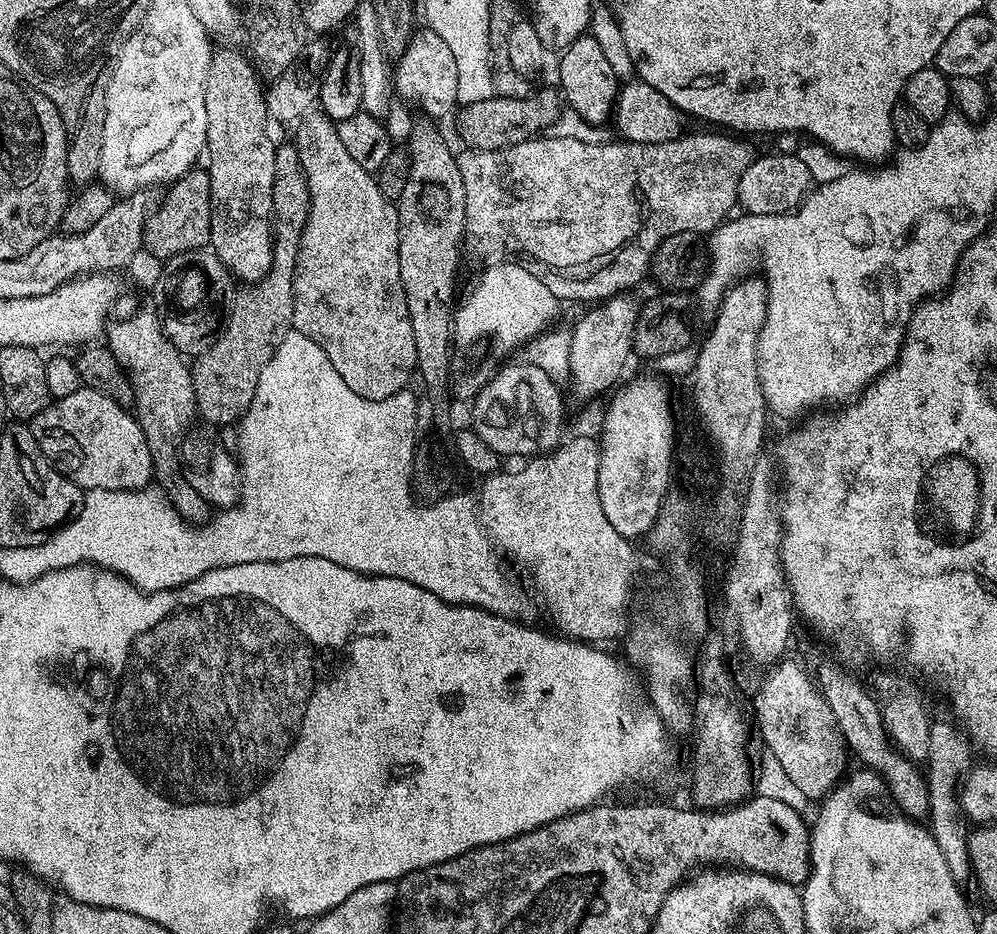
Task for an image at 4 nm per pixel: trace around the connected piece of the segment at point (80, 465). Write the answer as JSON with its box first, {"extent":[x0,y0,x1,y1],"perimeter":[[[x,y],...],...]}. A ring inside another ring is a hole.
{"extent":[30,386,153,492],"perimeter":[[[81,386],[66,398],[53,399],[47,408],[32,417],[30,427],[44,455],[59,461],[80,488],[137,492],[153,483],[152,451],[146,442],[146,434],[142,432],[142,424],[125,405],[114,402],[114,398],[98,390]]]}

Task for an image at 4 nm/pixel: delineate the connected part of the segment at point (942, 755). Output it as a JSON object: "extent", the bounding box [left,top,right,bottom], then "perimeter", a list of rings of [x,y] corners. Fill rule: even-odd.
{"extent":[926,722,974,882],"perimeter":[[[936,722],[931,725],[926,760],[927,763],[932,763],[932,766],[930,772],[928,770],[926,779],[931,796],[930,819],[932,818],[932,824],[930,823],[930,831],[936,837],[938,846],[946,858],[946,866],[950,866],[950,874],[957,882],[964,882],[967,876],[969,878],[973,867],[969,851],[970,828],[964,825],[966,815],[960,807],[958,785],[965,775],[965,766],[973,763],[972,751],[974,748],[969,737],[955,723],[953,724],[938,724]]]}

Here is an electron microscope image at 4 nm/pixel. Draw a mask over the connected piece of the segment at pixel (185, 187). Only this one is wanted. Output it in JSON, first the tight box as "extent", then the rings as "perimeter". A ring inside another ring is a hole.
{"extent":[143,167,212,258],"perimeter":[[[203,167],[188,172],[172,189],[163,195],[161,204],[152,213],[152,217],[144,227],[143,247],[149,248],[156,256],[171,258],[183,252],[199,252],[209,247],[212,239],[212,191],[210,190],[210,178]]]}

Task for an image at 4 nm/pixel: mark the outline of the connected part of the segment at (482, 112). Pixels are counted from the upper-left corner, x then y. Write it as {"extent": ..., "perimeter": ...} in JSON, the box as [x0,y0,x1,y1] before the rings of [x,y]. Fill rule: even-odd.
{"extent":[456,87,562,150],"perimeter":[[[555,87],[552,88],[533,91],[524,98],[506,98],[494,94],[482,102],[463,105],[459,109],[456,128],[468,143],[465,145],[472,150],[502,150],[506,146],[539,137],[545,130],[551,129],[548,127],[560,116],[562,96]]]}

